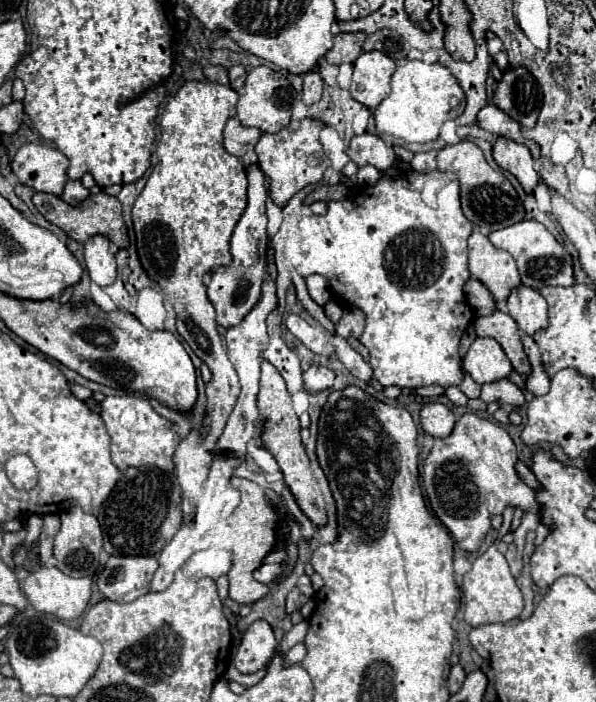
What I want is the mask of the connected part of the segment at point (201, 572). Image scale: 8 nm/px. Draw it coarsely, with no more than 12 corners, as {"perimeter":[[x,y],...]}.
{"perimeter":[[207,548],[195,552],[183,566],[189,578],[227,574],[233,554]]}

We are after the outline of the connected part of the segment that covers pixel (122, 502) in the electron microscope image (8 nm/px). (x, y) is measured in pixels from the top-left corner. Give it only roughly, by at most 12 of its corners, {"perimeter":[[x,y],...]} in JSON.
{"perimeter":[[129,468],[99,512],[113,556],[159,556],[183,524],[175,474]]}

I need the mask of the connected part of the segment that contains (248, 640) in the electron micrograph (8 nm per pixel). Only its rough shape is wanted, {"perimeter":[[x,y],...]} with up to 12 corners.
{"perimeter":[[265,620],[245,630],[233,656],[241,674],[269,664],[277,640]]}

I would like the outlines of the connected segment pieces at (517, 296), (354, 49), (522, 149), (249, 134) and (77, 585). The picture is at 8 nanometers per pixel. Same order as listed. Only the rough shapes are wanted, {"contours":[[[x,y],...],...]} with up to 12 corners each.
{"contours":[[[529,286],[511,292],[509,314],[533,336],[547,324],[547,302]],[[341,32],[325,60],[337,66],[363,52],[363,32]],[[497,138],[493,158],[527,194],[539,184],[525,144]],[[229,118],[223,130],[225,150],[243,166],[257,164],[255,144],[261,130]],[[55,566],[29,574],[23,592],[37,612],[75,620],[89,604],[91,576]]]}

